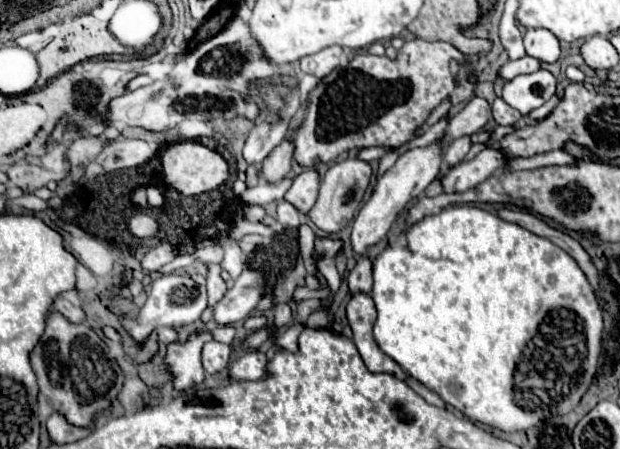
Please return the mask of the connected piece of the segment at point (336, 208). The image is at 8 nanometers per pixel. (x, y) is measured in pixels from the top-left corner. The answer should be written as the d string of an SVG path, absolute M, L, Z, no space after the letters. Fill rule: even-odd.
M345 158L337 164L333 164L325 176L321 178L321 184L319 184L319 196L317 196L317 202L315 206L311 208L311 212L307 214L309 220L325 234L337 234L341 228L345 228L357 208L363 204L365 200L365 194L367 194L367 188L371 184L371 176L373 176L373 168L369 162L363 162L359 158Z

